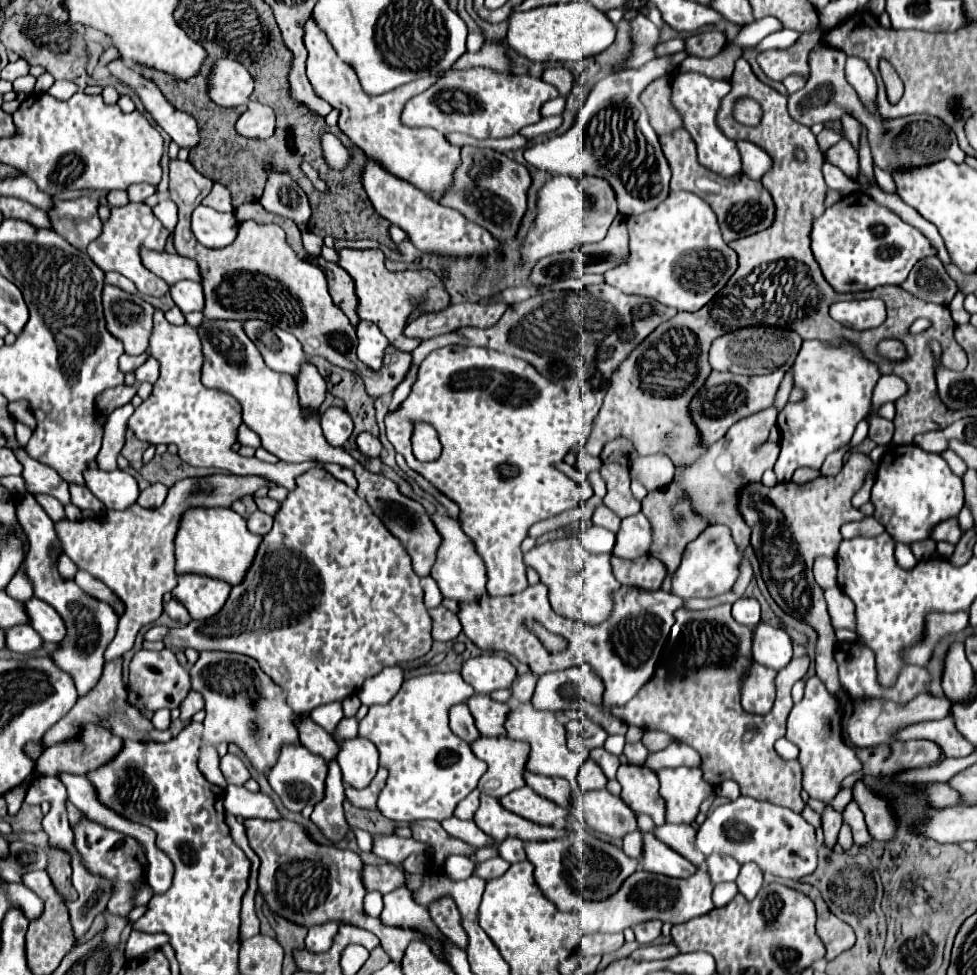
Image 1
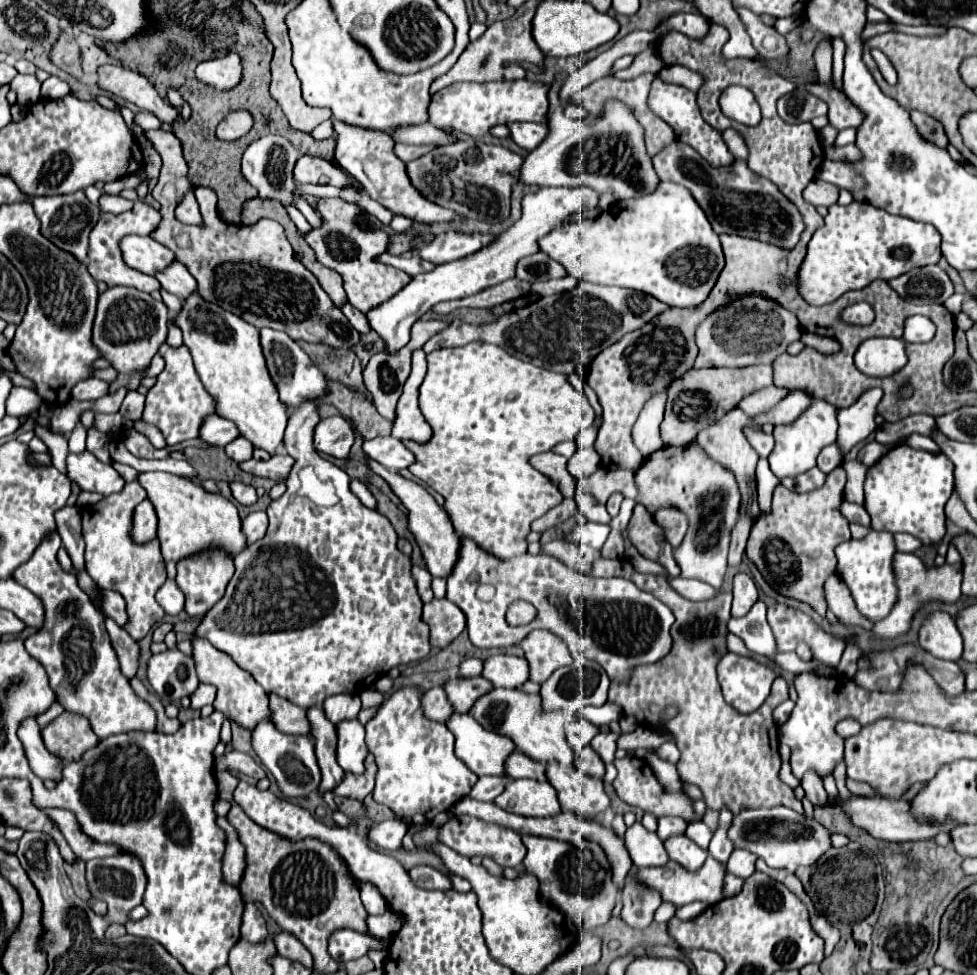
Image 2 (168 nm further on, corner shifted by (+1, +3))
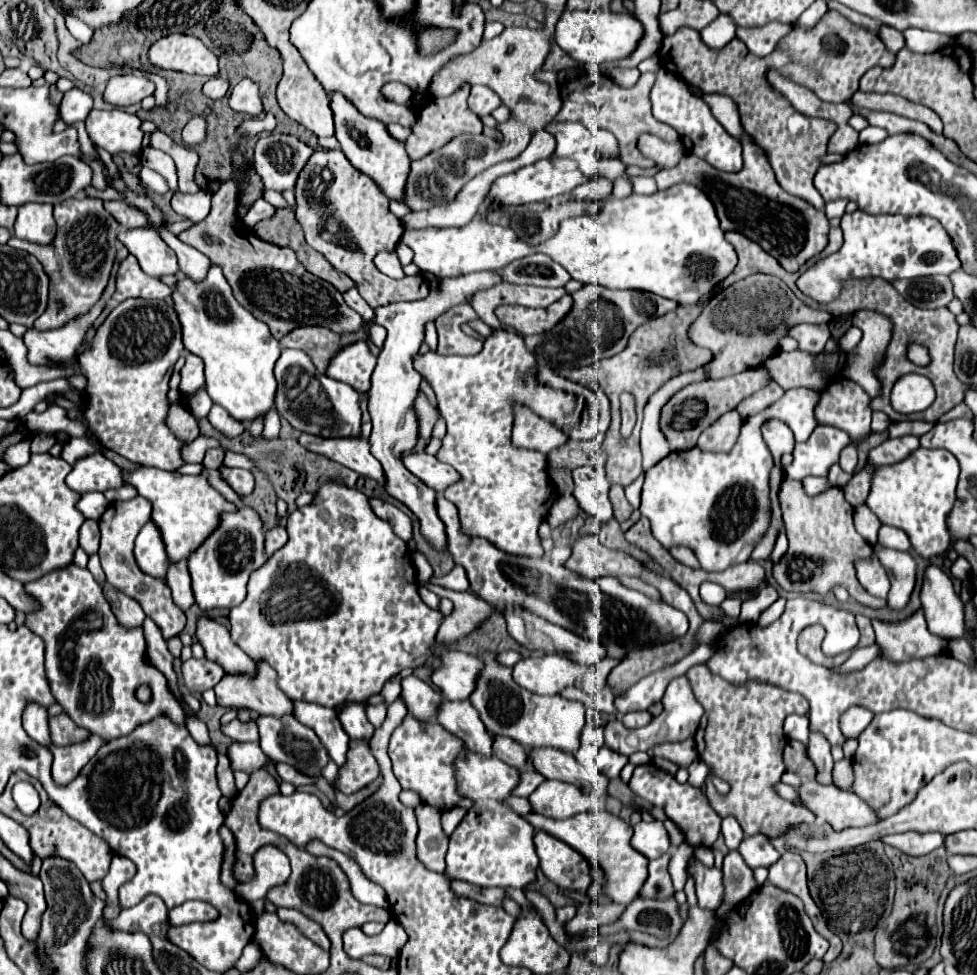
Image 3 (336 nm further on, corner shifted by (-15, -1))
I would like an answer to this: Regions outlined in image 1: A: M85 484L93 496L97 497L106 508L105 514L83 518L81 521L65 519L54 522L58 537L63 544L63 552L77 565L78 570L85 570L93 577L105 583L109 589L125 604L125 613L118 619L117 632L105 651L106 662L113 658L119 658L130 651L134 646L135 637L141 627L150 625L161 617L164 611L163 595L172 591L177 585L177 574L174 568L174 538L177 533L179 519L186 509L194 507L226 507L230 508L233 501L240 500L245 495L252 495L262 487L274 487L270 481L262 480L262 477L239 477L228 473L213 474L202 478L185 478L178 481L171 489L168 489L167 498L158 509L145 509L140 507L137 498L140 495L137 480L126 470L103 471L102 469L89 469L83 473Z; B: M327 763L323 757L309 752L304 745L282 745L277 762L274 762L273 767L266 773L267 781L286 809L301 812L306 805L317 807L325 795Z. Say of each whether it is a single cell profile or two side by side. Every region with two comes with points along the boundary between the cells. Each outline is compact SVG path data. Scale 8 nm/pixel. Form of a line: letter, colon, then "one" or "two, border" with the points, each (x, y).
A: two, border (135, 502), (122, 509), (106, 510)
B: one

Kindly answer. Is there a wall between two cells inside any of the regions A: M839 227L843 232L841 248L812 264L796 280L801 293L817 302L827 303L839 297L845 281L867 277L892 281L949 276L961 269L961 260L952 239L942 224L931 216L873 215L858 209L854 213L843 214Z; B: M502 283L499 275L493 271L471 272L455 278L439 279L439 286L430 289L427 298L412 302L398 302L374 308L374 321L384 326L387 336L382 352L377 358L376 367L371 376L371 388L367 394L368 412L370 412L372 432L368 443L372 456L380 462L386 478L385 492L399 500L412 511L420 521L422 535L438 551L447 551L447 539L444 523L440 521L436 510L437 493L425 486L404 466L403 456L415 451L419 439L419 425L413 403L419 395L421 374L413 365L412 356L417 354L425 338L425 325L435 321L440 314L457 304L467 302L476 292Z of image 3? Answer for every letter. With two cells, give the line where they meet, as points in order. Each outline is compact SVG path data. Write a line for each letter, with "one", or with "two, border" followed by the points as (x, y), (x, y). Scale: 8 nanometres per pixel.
A: one
B: one

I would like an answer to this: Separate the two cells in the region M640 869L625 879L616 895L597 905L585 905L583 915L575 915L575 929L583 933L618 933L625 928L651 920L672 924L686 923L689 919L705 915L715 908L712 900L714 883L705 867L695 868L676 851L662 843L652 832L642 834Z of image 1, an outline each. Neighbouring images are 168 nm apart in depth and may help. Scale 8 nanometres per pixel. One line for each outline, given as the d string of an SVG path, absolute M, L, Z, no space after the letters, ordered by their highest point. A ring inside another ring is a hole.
M652 832L642 834L642 852L639 867L650 873L667 877L686 878L697 868L686 861L668 845L662 843Z
M705 867L695 870L686 878L667 877L650 873L641 868L625 879L616 895L608 900L599 901L597 905L585 905L583 915L575 915L575 929L581 927L583 933L618 933L625 928L633 928L637 924L651 920L660 920L672 924L686 923L689 919L705 915L715 908L712 900L714 883Z

